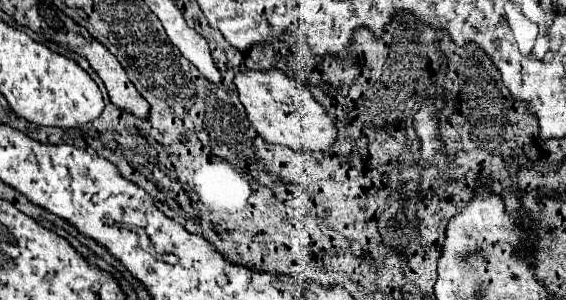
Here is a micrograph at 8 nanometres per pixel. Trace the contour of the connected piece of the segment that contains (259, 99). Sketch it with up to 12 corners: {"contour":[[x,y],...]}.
{"contour":[[280,70],[240,72],[250,124],[298,152],[330,150],[326,110]]}

